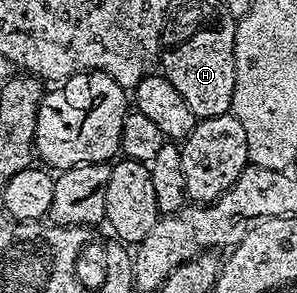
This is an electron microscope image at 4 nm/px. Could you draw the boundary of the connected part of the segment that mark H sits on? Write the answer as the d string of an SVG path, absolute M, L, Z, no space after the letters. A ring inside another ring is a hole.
M225 20L221 28L213 28L213 32L201 32L197 40L189 40L185 48L177 48L173 56L160 56L159 64L163 75L179 90L183 102L191 106L191 110L200 119L226 115L233 107L233 91L235 90L235 34L237 20Z

